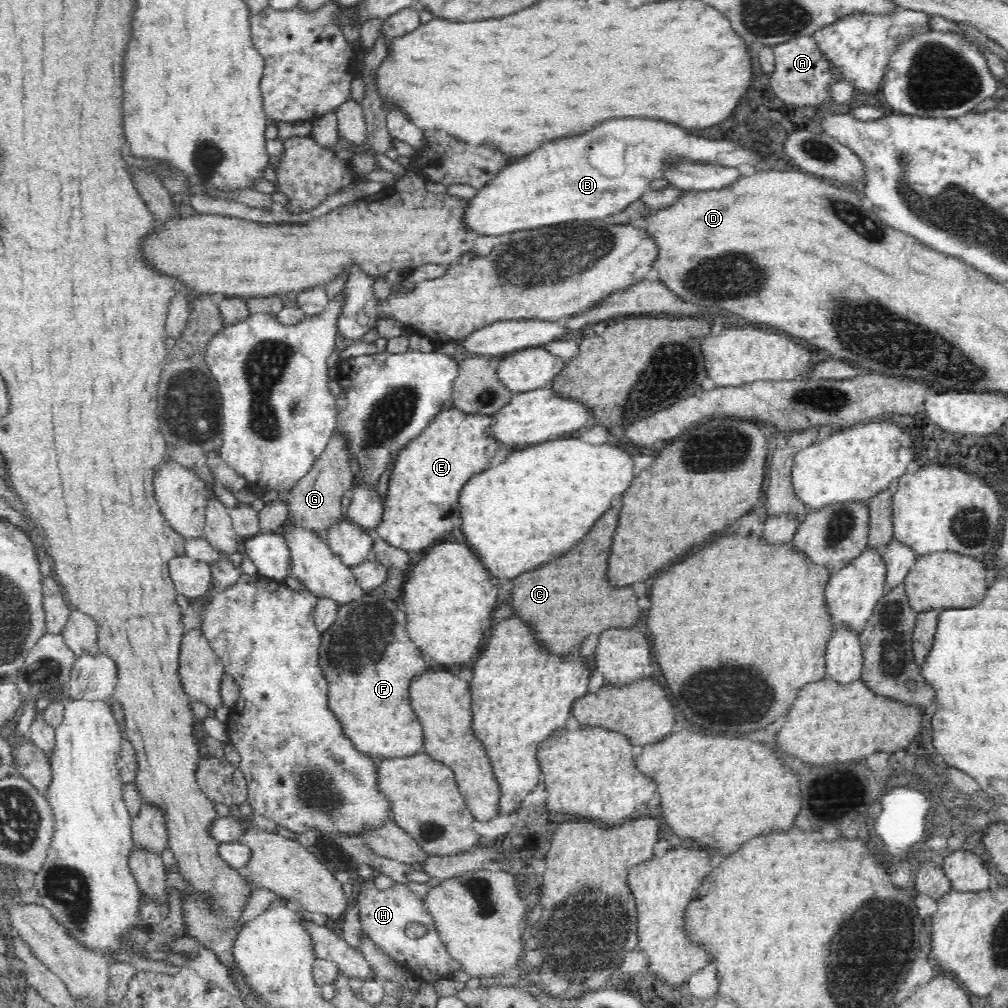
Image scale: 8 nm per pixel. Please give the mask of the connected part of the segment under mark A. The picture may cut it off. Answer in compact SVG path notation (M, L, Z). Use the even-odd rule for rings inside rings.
M812 35L794 37L772 47L775 61L774 71L769 74L769 84L778 98L792 107L820 106L832 101L832 86L839 81L832 72L834 65L820 50L818 39Z

